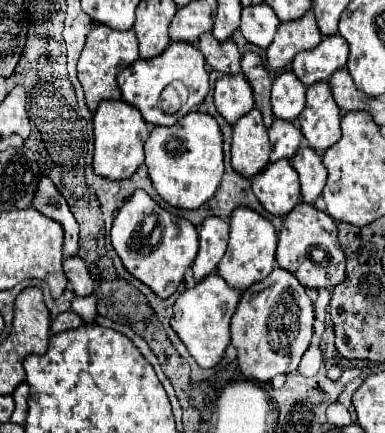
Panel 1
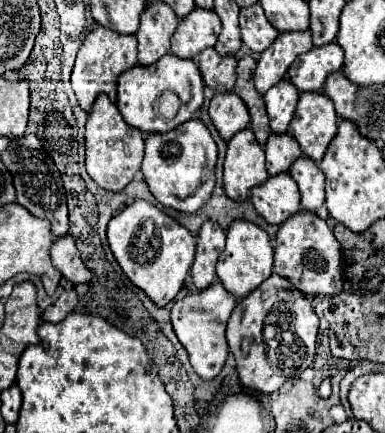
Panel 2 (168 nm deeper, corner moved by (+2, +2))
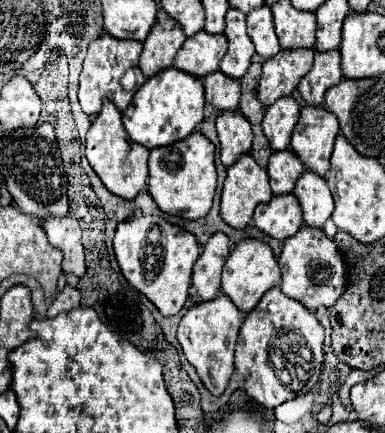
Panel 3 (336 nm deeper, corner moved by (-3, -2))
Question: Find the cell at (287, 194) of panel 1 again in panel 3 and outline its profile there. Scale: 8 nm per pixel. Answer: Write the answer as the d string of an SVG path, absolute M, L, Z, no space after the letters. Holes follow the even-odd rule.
M294 194L272 196L270 202L258 204L252 222L268 236L284 240L302 226L302 208Z

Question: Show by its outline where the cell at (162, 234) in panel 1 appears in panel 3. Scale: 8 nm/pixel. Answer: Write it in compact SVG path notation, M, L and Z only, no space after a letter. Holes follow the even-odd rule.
M156 214L134 216L116 226L114 254L126 280L140 290L164 316L174 316L182 310L188 298L192 266L200 256L200 244L196 242L194 234Z

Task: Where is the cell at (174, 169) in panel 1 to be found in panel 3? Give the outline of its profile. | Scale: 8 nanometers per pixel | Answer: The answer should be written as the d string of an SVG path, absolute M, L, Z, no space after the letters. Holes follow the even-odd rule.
M192 132L180 142L150 150L148 192L162 212L186 220L200 220L210 212L216 192L214 152L214 144L202 132Z

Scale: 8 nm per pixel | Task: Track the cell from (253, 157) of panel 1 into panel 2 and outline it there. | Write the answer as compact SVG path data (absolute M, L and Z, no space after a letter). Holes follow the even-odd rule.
M251 128L237 132L229 140L223 168L225 194L235 202L247 200L251 188L269 178L265 170L265 152L257 144Z

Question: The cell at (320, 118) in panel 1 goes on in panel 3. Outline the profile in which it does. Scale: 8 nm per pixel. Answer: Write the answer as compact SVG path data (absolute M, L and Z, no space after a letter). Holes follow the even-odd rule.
M306 106L292 132L292 150L304 166L320 176L330 168L330 154L338 134L338 120L324 106Z

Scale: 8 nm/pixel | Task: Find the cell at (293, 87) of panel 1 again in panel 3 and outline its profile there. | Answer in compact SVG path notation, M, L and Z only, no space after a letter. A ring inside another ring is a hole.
M282 96L266 108L262 128L272 150L286 150L290 146L290 136L300 118L300 106L292 96Z

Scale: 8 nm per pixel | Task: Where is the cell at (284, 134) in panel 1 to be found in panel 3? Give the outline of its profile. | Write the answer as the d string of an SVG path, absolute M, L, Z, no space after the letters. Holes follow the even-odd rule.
M280 150L270 156L268 176L274 194L288 194L294 190L298 176L304 172L302 160L292 150Z

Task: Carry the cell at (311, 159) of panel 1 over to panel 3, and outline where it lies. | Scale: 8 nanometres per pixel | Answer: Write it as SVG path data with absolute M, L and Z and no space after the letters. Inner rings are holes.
M304 170L296 182L294 194L304 212L304 224L322 228L332 214L332 194L326 180L310 170Z

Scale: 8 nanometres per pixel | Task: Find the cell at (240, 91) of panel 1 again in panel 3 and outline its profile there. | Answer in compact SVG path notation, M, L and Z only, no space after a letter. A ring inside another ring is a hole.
M224 110L216 118L216 130L220 138L220 160L230 166L240 154L252 146L252 128L240 110Z

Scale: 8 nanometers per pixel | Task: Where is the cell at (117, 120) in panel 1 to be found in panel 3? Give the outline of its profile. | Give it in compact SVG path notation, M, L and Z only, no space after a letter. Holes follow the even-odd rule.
M104 100L102 112L92 122L88 136L86 136L86 158L92 166L92 170L98 174L102 184L116 196L134 200L134 196L144 188L148 180L148 148L130 140L120 110L110 102Z

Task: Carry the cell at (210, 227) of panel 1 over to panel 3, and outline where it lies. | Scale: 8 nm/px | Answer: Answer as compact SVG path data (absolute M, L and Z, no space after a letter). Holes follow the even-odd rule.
M214 232L194 264L192 286L202 300L212 300L220 292L220 272L230 254L230 240L222 232Z

